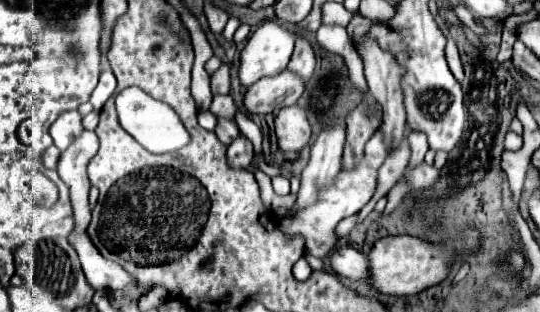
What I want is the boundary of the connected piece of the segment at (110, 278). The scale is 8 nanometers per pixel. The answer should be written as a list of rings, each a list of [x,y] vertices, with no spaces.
[[[73,229],[71,235],[69,235],[69,243],[77,251],[77,255],[81,259],[81,265],[83,265],[83,273],[87,277],[87,283],[95,291],[105,291],[105,289],[115,291],[115,289],[125,287],[131,281],[129,273],[121,265],[117,265],[113,261],[107,261],[95,249],[95,245],[91,243],[87,233],[81,233],[81,231]]]

